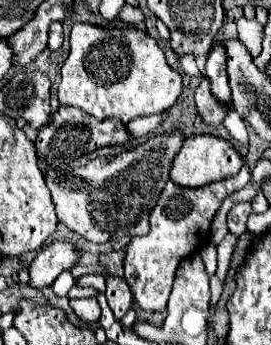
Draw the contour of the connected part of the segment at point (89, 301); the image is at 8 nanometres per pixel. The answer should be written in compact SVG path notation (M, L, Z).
M81 298L81 300L71 300L71 308L75 314L87 322L97 322L101 316L99 302L95 298Z

